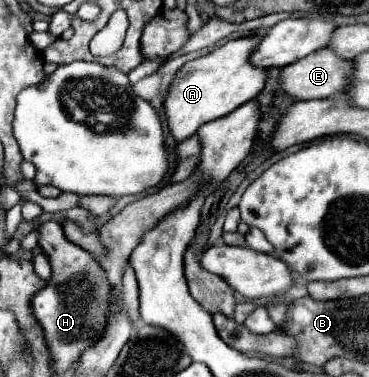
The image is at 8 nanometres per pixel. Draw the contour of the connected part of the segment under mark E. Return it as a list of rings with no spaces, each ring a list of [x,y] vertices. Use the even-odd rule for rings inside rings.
[[[324,47],[324,49],[318,49],[316,53],[310,53],[308,57],[298,59],[296,63],[290,63],[288,67],[284,67],[280,73],[280,85],[296,101],[334,97],[334,95],[342,93],[342,89],[346,87],[348,73],[350,73],[350,61],[334,55],[328,47]]]

